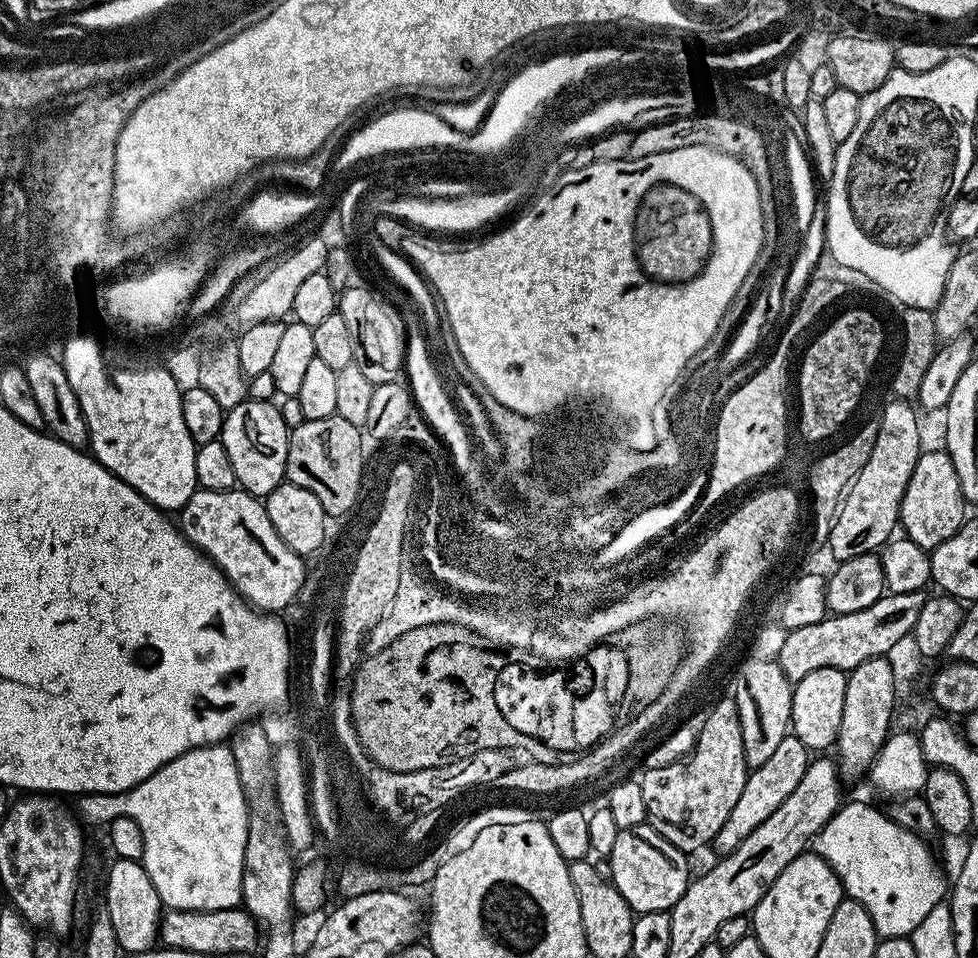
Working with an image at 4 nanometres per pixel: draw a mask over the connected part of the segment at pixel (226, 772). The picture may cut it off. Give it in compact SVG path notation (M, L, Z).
M227 743L195 748L174 762L166 762L150 778L125 792L81 793L74 814L85 826L105 827L120 816L138 822L144 843L143 866L158 890L161 905L168 910L226 910L242 904L243 854L246 853L249 804L245 799L234 754Z

